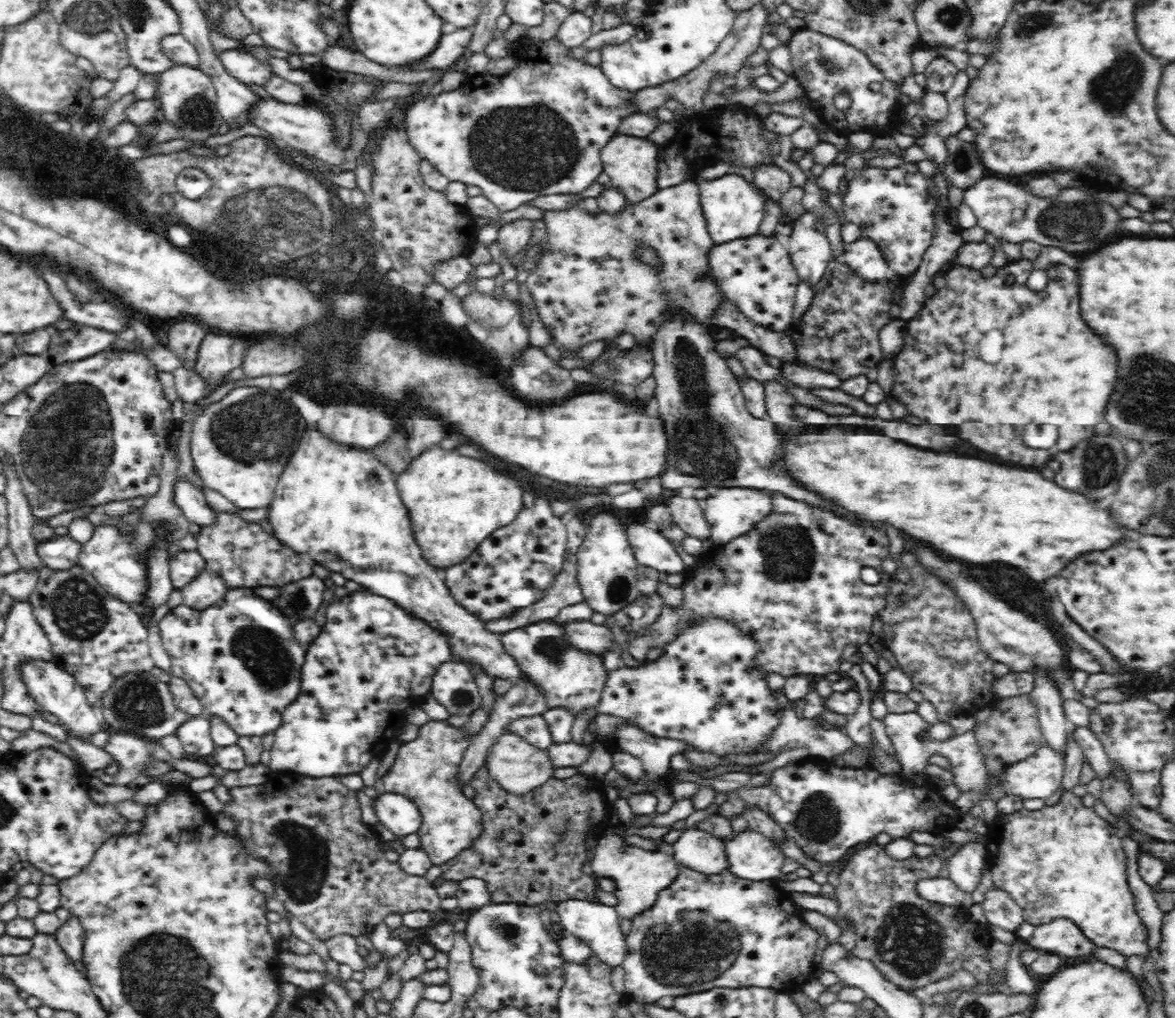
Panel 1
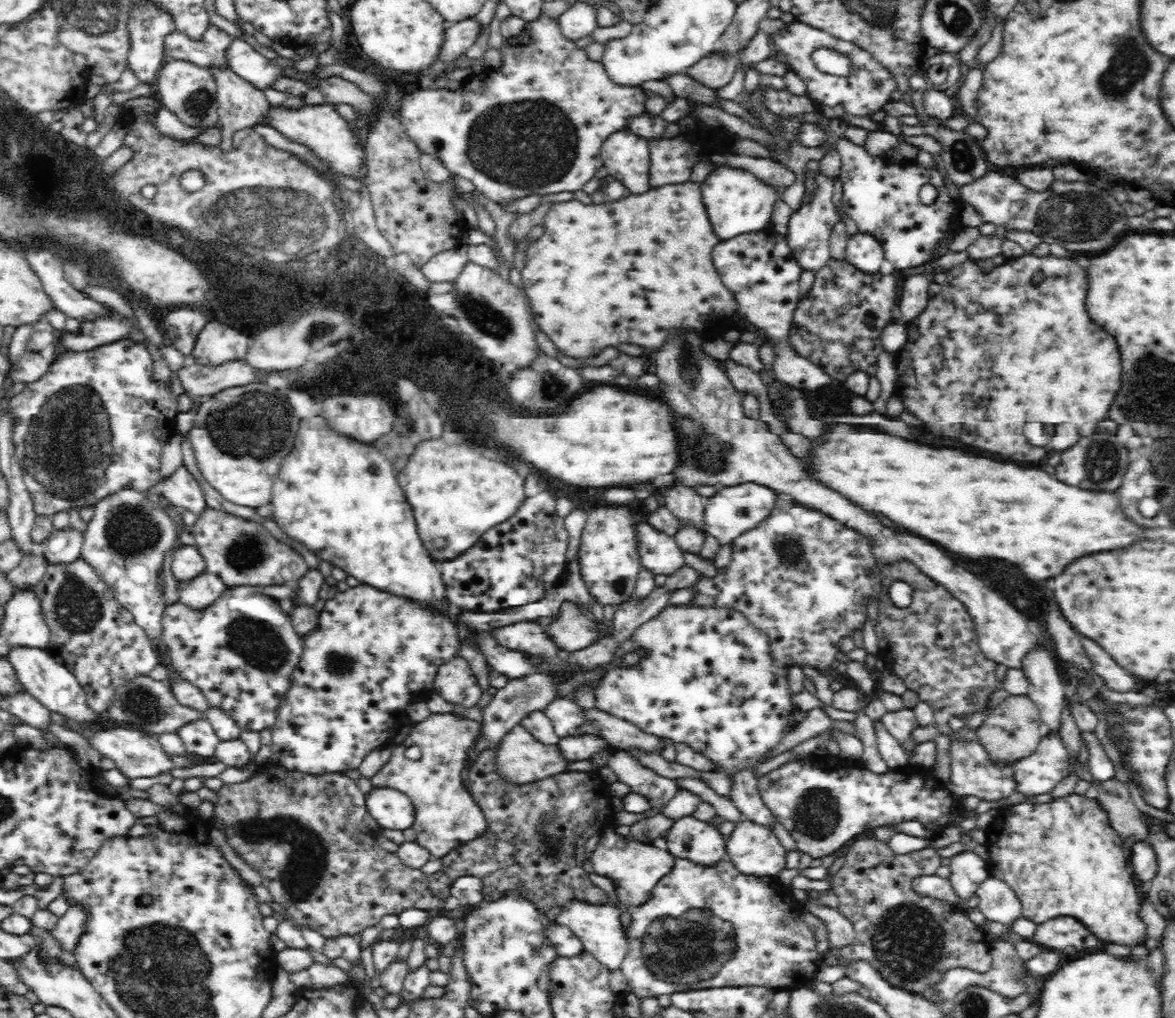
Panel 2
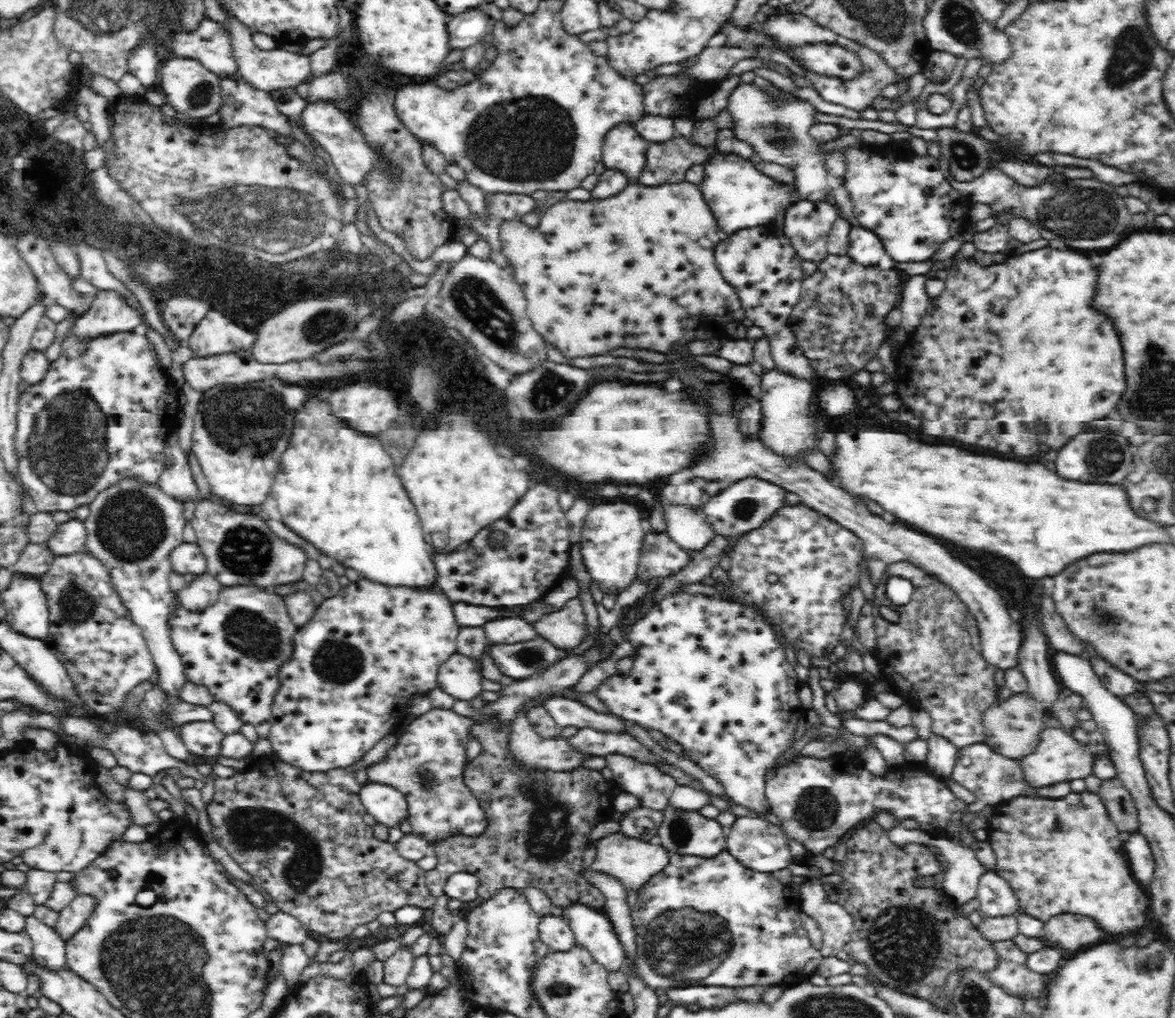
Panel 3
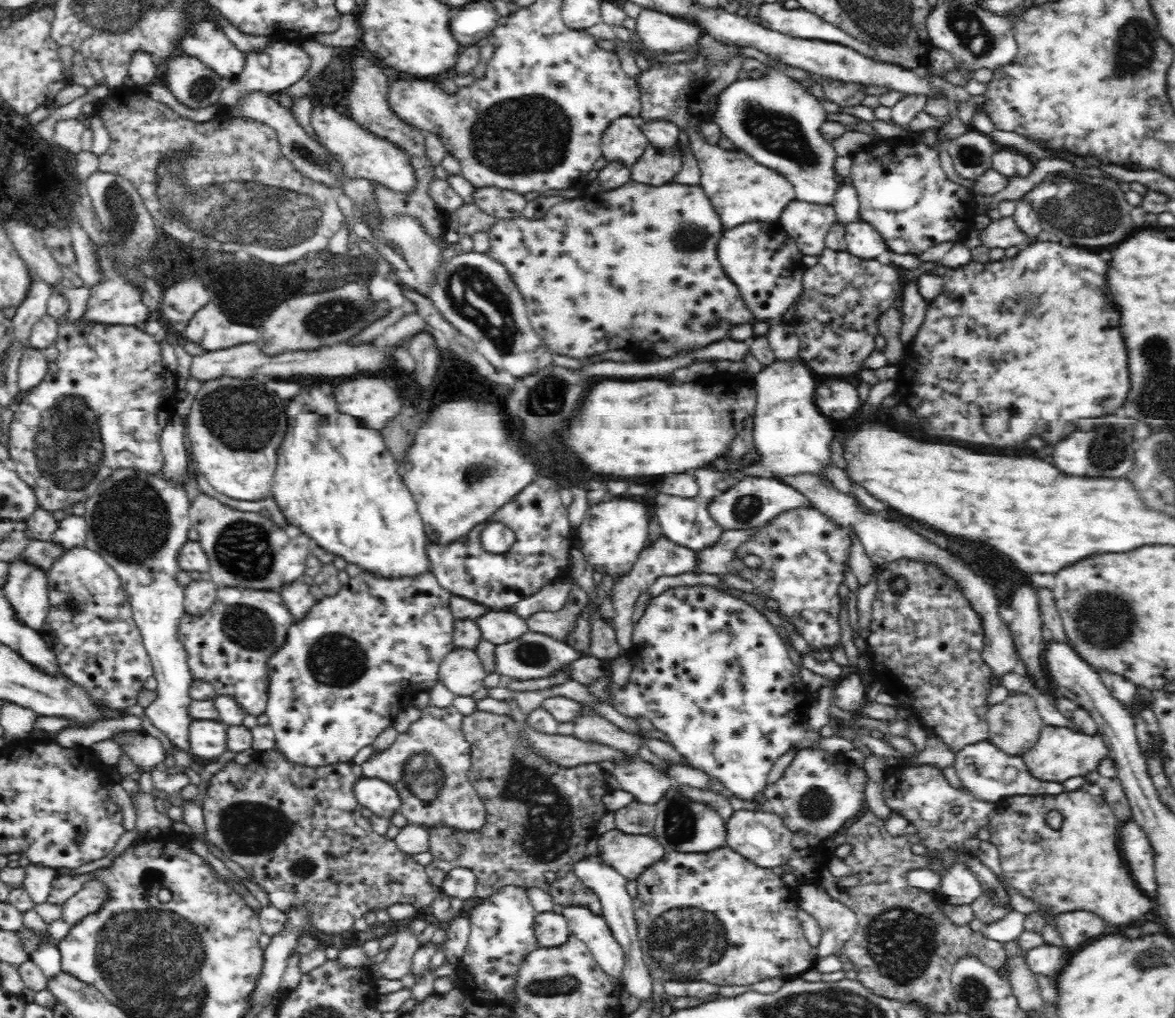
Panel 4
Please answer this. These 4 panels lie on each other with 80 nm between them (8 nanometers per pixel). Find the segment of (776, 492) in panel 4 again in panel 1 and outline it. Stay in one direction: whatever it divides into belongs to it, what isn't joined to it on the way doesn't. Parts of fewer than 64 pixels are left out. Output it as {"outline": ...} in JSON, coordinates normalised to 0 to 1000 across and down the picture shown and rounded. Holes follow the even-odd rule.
{"outline":[[[623,477],[606,481],[599,491],[599,507],[603,515],[604,528],[610,536],[620,535],[620,532],[638,523],[646,513],[657,503],[657,488],[643,478]]]}

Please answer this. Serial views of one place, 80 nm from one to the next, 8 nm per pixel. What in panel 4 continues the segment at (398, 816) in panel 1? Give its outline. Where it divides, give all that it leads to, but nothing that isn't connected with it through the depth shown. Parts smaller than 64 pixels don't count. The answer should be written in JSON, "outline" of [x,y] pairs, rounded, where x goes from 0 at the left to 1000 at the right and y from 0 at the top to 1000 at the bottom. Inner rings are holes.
{"outline":[[[308,762],[300,772],[300,779],[315,800],[331,805],[335,799],[340,797],[340,783],[330,768],[323,764],[313,764]]]}

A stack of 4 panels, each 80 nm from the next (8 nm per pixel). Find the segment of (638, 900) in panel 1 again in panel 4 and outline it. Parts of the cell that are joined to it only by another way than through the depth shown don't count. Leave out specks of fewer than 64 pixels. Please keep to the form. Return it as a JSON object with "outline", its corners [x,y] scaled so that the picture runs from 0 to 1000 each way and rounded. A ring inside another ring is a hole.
{"outline":[[[526,813],[508,821],[509,837],[534,865],[564,842],[566,833],[554,819],[534,819]]]}

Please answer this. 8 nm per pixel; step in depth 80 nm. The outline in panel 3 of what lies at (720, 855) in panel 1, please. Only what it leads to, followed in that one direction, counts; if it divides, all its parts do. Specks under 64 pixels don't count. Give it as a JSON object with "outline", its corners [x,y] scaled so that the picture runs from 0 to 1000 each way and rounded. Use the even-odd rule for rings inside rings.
{"outline":[[[570,787],[563,796],[563,807],[559,811],[558,819],[562,821],[563,830],[570,838],[580,840],[596,840],[605,842],[618,834],[618,814],[608,804],[597,802],[595,796],[578,796]]]}

